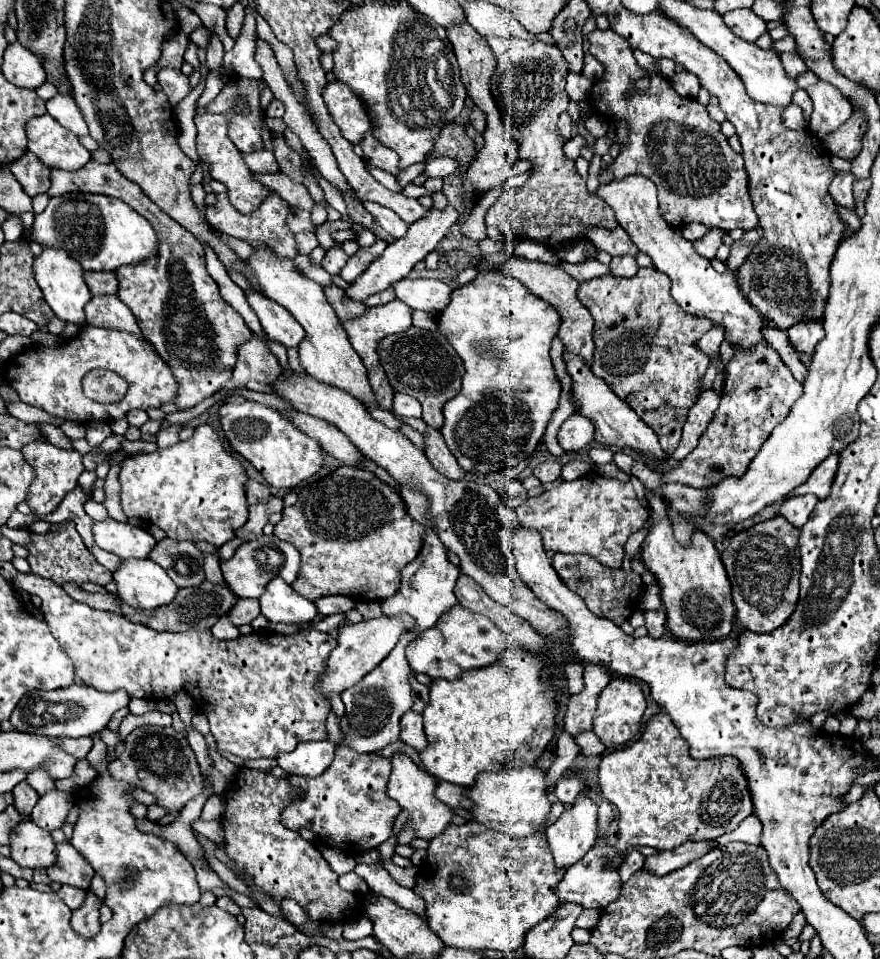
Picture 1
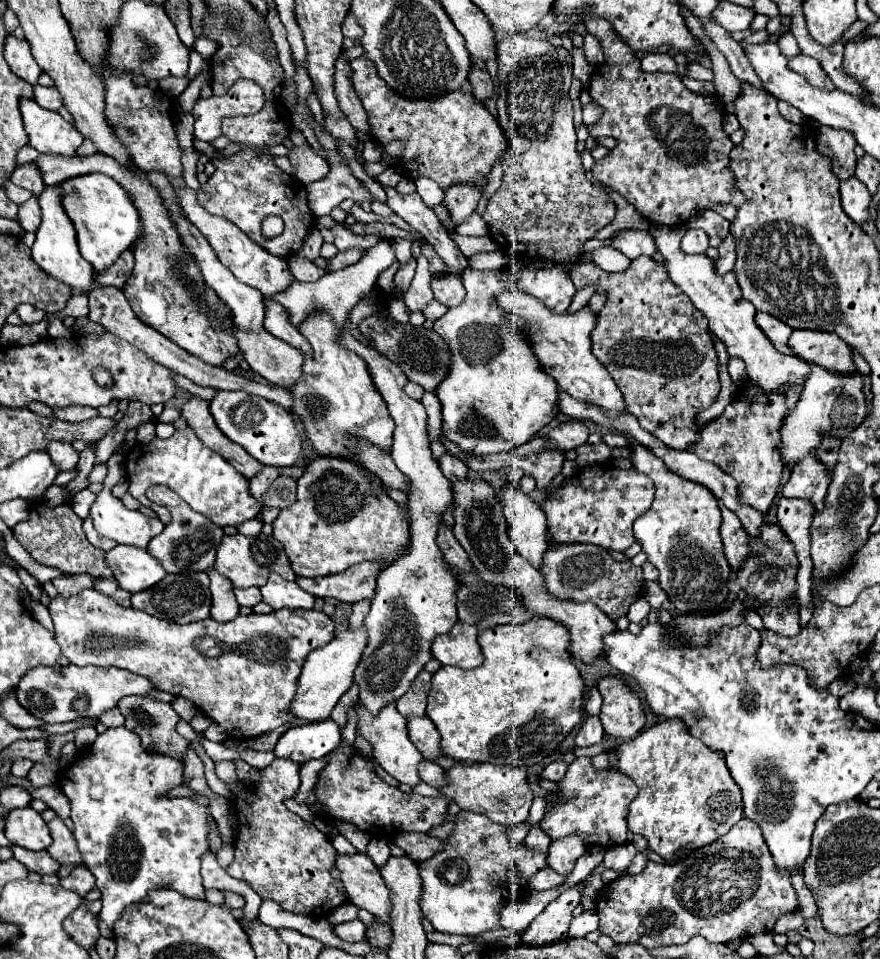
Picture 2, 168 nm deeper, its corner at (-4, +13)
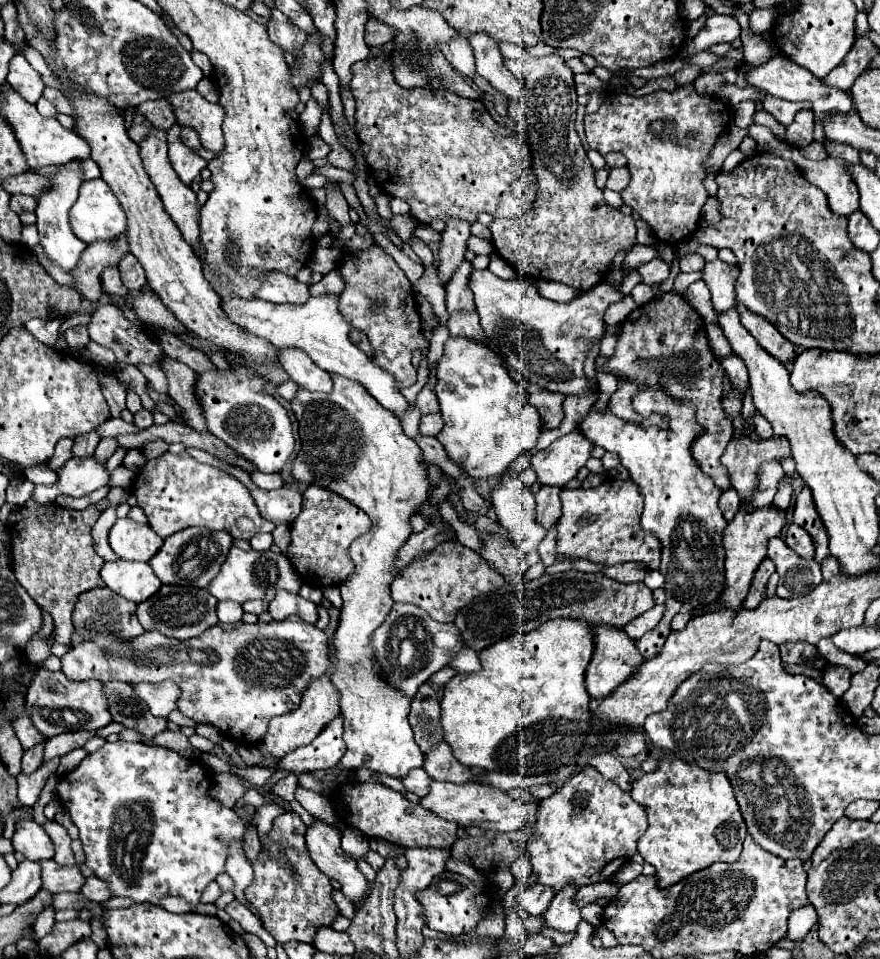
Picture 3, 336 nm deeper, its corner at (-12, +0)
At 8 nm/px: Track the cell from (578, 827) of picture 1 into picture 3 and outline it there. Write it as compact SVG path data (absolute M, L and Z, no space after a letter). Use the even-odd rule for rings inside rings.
M566 886L562 894L556 894L550 908L544 914L544 926L558 930L558 932L574 932L580 922L580 908L572 904L572 896L576 890L572 886Z

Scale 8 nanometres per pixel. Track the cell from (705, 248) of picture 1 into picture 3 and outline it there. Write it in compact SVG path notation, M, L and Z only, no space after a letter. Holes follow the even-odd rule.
M686 254L680 258L678 266L680 266L680 272L698 272L702 268L702 262L704 258L698 256L698 254Z

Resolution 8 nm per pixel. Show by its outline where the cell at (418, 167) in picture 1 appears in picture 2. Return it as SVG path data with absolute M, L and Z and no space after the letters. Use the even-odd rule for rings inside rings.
M388 167L384 173L380 173L378 175L378 183L382 185L382 187L386 187L386 185L392 185L392 187L396 187L398 183L400 183L400 179L402 179L402 173L398 171L398 169L394 169L394 167Z

